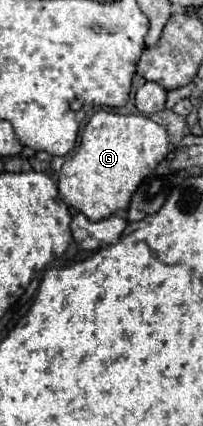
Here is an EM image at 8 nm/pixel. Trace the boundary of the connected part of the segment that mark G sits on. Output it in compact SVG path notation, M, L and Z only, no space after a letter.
M97 111L91 115L89 123L85 125L83 133L81 133L81 145L77 147L75 155L71 159L67 159L61 167L61 175L59 175L59 199L63 203L67 203L69 207L85 213L91 221L101 221L107 219L111 215L123 213L129 207L131 195L137 191L139 183L151 173L155 171L155 167L167 157L169 153L169 133L165 127L161 127L159 123L151 121L145 115L117 115L117 113L109 113L109 111Z

